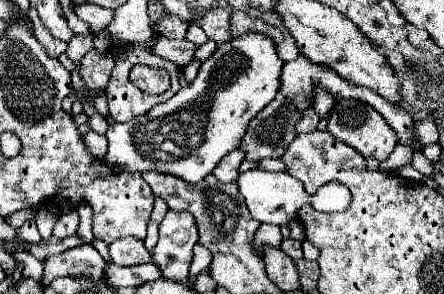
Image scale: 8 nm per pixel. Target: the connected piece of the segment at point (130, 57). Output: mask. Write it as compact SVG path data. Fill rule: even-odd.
M157 34L153 36L151 42L147 42L147 44L133 44L135 50L123 52L119 58L115 58L115 68L113 68L111 80L109 80L109 84L107 84L107 100L109 100L109 112L111 112L113 120L117 120L117 122L129 122L129 120L135 118L135 116L145 114L145 112L151 110L155 104L171 98L171 96L181 88L181 78L179 78L177 66L171 64L171 62L167 62L167 60L163 60L163 58L157 58L157 56L153 56L153 54L149 52L149 48L155 44L155 40L157 40ZM135 64L147 64L147 66L153 66L153 68L165 68L165 70L169 72L169 76L171 76L171 88L169 88L167 92L159 94L159 96L153 96L153 94L147 94L147 92L139 90L139 88L133 86L131 80L129 80L129 70L131 70Z

